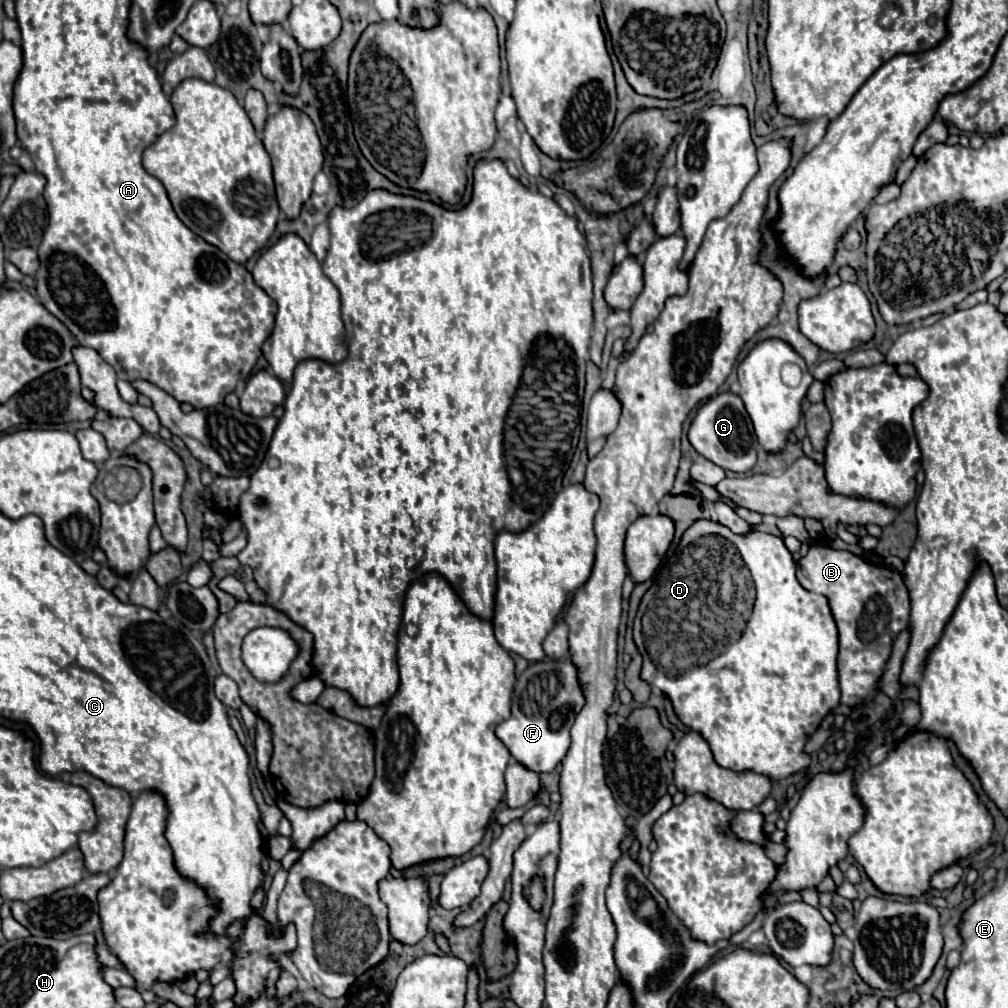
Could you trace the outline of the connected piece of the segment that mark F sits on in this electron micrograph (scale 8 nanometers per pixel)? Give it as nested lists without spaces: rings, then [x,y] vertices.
[[[544,657],[516,681],[512,693],[512,715],[496,727],[498,739],[508,747],[512,757],[536,773],[554,771],[570,749],[570,727],[584,707],[586,699],[578,681],[578,667],[566,659]]]

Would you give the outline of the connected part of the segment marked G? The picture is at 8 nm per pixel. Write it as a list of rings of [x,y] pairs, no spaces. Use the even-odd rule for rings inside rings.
[[[724,391],[724,393],[710,397],[696,411],[696,417],[688,429],[688,441],[700,455],[704,455],[712,463],[716,463],[728,471],[744,473],[744,471],[752,469],[756,463],[758,443],[756,443],[756,437],[752,431],[752,421],[744,409],[742,399],[730,391]]]

